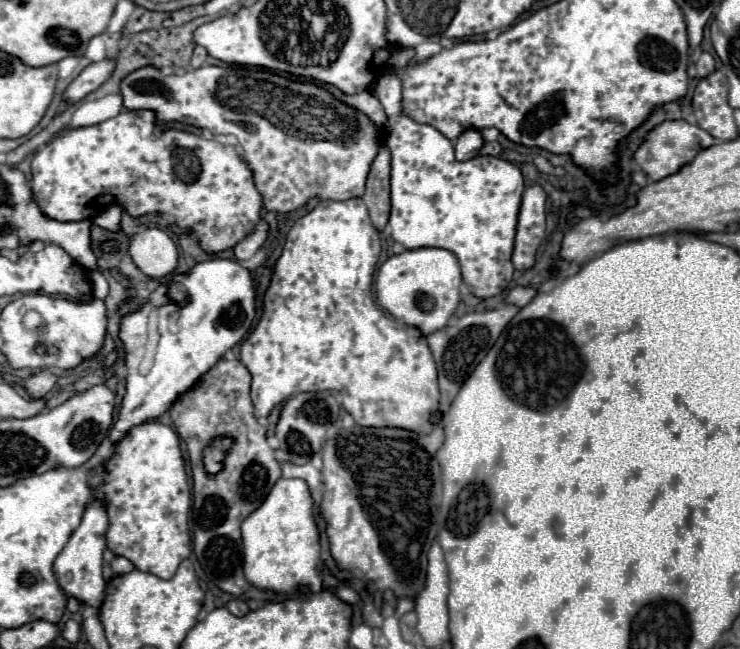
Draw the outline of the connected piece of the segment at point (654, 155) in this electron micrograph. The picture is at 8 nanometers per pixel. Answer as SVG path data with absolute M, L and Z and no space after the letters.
M685 120L663 122L653 132L647 134L647 140L635 152L635 162L643 168L649 182L657 182L663 180L665 176L673 176L673 172L679 172L685 164L689 164L689 160L693 160L693 156L697 156L697 152L701 152L701 148L711 148L713 144L717 144L715 138L695 124L689 124Z

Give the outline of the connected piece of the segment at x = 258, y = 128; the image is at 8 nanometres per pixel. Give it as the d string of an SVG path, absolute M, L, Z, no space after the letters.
M147 66L123 78L121 94L125 100L125 108L153 110L157 114L159 126L171 120L179 120L197 128L207 128L213 134L237 136L243 148L243 160L251 168L255 186L263 196L263 206L265 210L275 214L289 214L293 210L299 210L311 198L361 198L365 194L365 180L369 168L379 152L381 132L365 112L347 106L315 82L293 80L271 70L251 66L201 66L185 74L167 76L161 70Z

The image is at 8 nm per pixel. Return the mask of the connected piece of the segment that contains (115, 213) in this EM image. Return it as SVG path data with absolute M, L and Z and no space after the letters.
M119 206L107 208L103 214L93 218L93 224L97 224L103 230L109 230L109 232L121 230L121 208Z

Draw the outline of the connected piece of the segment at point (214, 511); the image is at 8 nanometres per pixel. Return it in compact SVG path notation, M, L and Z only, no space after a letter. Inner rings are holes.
M221 358L209 372L205 372L205 376L201 376L201 380L197 380L197 384L193 384L193 388L183 392L173 402L173 406L169 410L171 420L173 420L179 436L185 440L187 450L189 450L189 458L191 458L193 520L195 520L193 550L195 550L195 556L197 556L201 568L205 570L207 578L219 590L223 590L227 594L233 594L237 598L243 596L249 590L249 584L243 576L243 552L241 552L241 530L239 530L239 526L251 512L255 512L263 504L263 500L271 492L273 484L281 478L281 464L275 458L275 450L267 444L267 422L257 420L253 416L253 404L251 404L249 388L251 388L251 374L245 368L245 364L241 364L241 360ZM215 436L233 436L235 446L225 460L223 472L215 478L209 478L205 468L203 468L203 462L201 462L201 452Z

